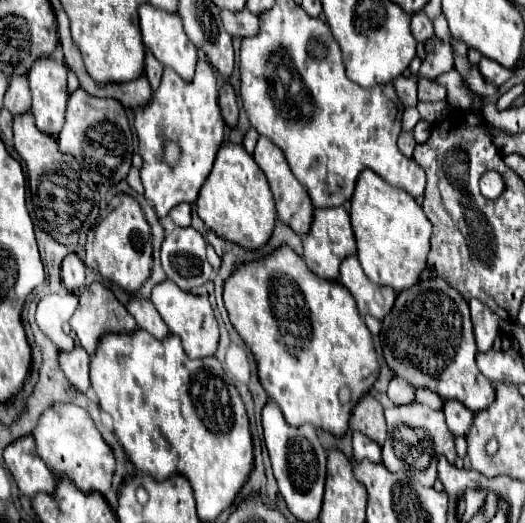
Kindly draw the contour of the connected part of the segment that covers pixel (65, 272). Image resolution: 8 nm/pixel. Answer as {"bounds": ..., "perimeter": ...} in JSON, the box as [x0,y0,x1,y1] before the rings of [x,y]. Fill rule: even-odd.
{"bounds":[62,254,86,292],"perimeter":[[[68,254],[62,262],[62,280],[70,292],[76,292],[84,286],[86,278],[86,266],[76,254]]]}

